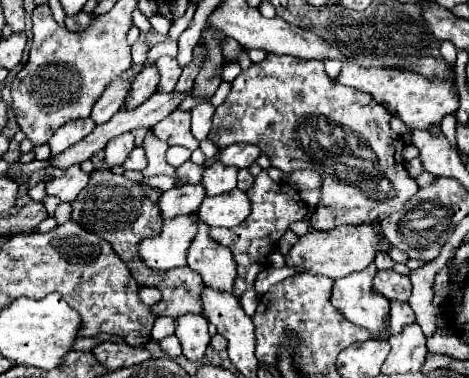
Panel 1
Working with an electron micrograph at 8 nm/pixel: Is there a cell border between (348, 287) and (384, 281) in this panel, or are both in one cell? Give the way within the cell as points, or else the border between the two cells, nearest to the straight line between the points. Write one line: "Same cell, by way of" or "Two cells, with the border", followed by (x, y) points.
Two cells, with the border (379, 271), (375, 274), (373, 280), (374, 291), (380, 293), (380, 295), (383, 295), (384, 297), (386, 297), (386, 299), (389, 299), (391, 302)

